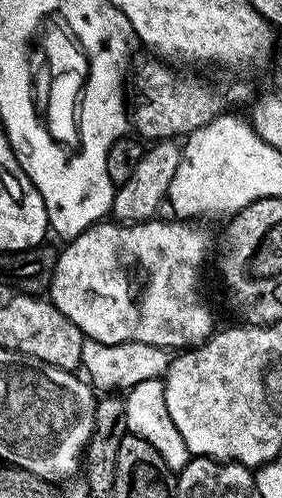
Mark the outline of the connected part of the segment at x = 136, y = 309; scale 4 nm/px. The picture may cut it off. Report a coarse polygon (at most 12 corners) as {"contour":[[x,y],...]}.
{"contour":[[180,219],[98,223],[48,300],[88,340],[185,351],[214,332],[215,241]]}

